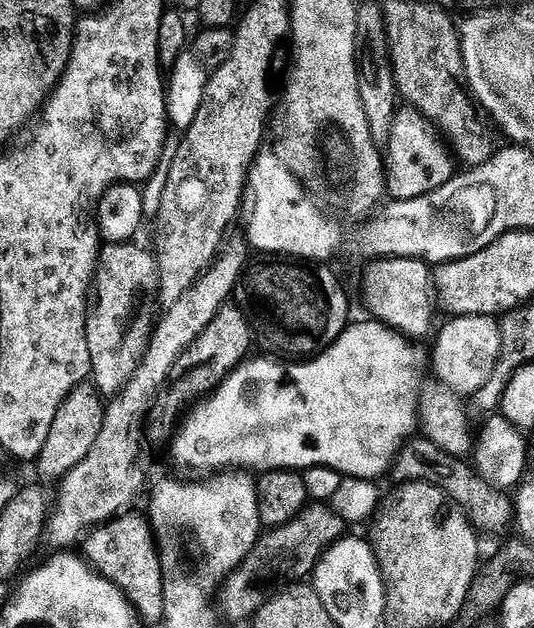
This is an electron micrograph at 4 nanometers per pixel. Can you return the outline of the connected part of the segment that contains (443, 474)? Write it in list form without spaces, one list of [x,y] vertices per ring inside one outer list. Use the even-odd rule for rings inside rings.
[[[413,436],[404,443],[404,447],[400,449],[396,454],[396,460],[392,463],[392,468],[390,471],[390,478],[396,481],[396,484],[403,484],[409,481],[412,469],[416,465],[420,465],[420,470],[422,473],[423,481],[428,482],[431,486],[441,486],[441,488],[449,494],[449,496],[454,499],[456,503],[464,507],[469,519],[481,531],[484,530],[504,530],[507,526],[511,527],[514,522],[514,502],[511,497],[505,491],[496,490],[491,487],[490,484],[485,482],[484,479],[480,478],[476,473],[475,469],[466,461],[463,462],[463,457],[457,456],[455,453],[438,448],[438,444],[434,444],[430,439],[423,436]]]

